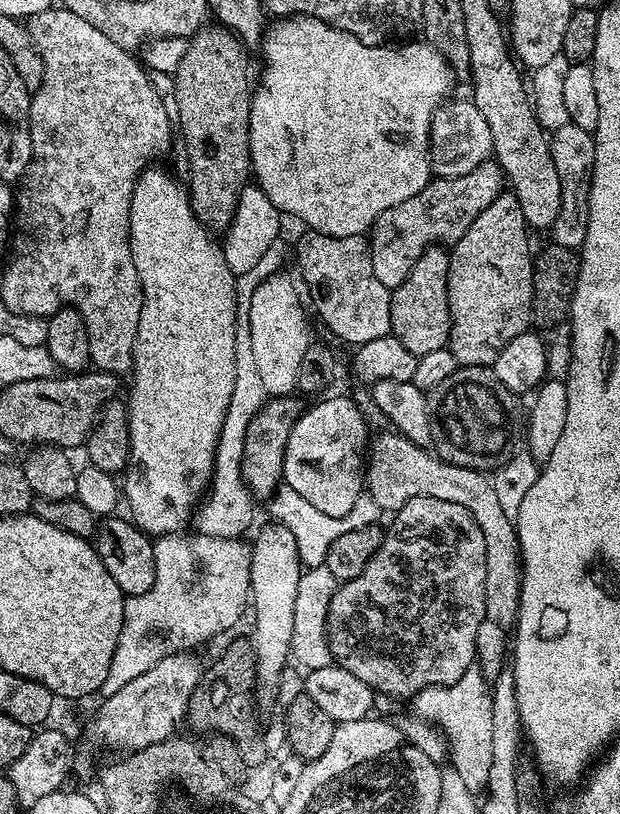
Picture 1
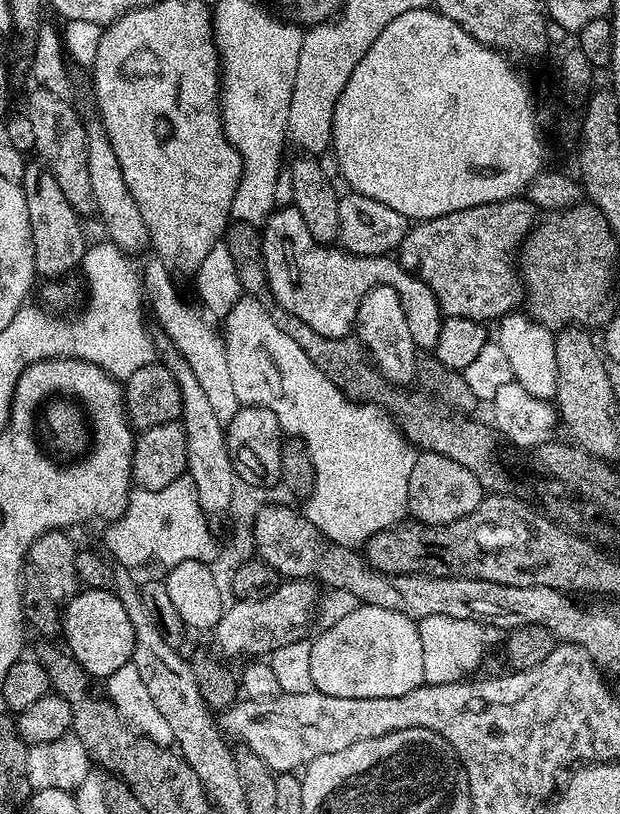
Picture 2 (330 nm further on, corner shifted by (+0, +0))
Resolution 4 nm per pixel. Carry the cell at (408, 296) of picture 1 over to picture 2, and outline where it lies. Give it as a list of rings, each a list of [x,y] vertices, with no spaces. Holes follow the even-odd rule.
[[[523,195],[509,200],[470,206],[454,214],[413,223],[398,249],[400,265],[417,276],[438,298],[445,317],[457,316],[481,322],[499,321],[522,300],[522,284],[514,267],[518,245],[532,231],[538,209]]]

